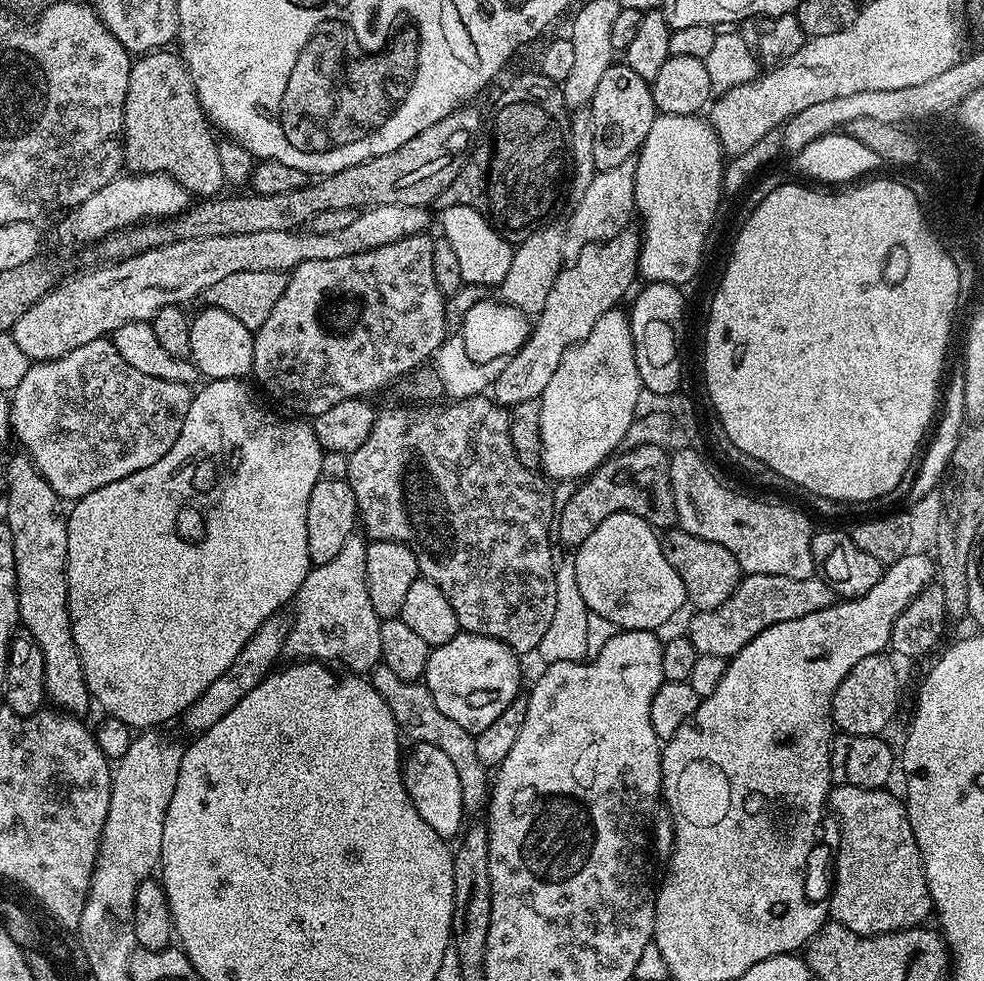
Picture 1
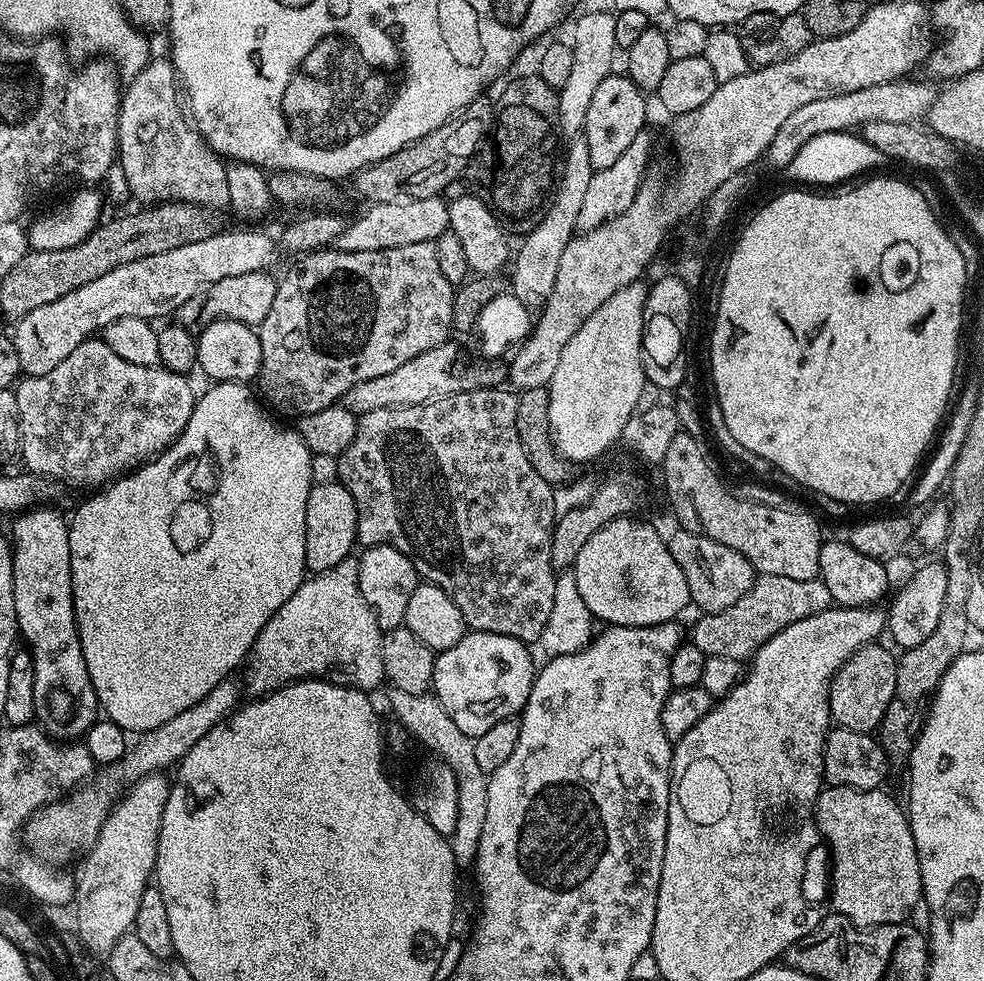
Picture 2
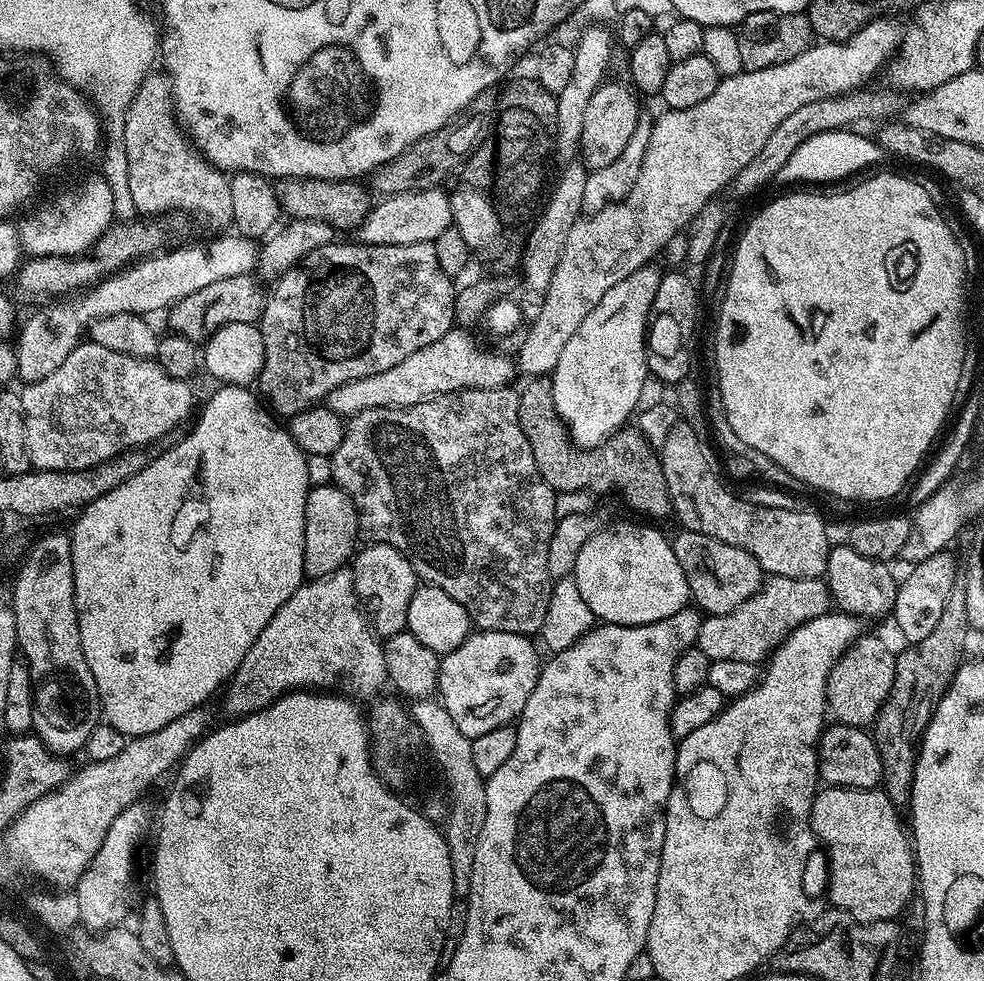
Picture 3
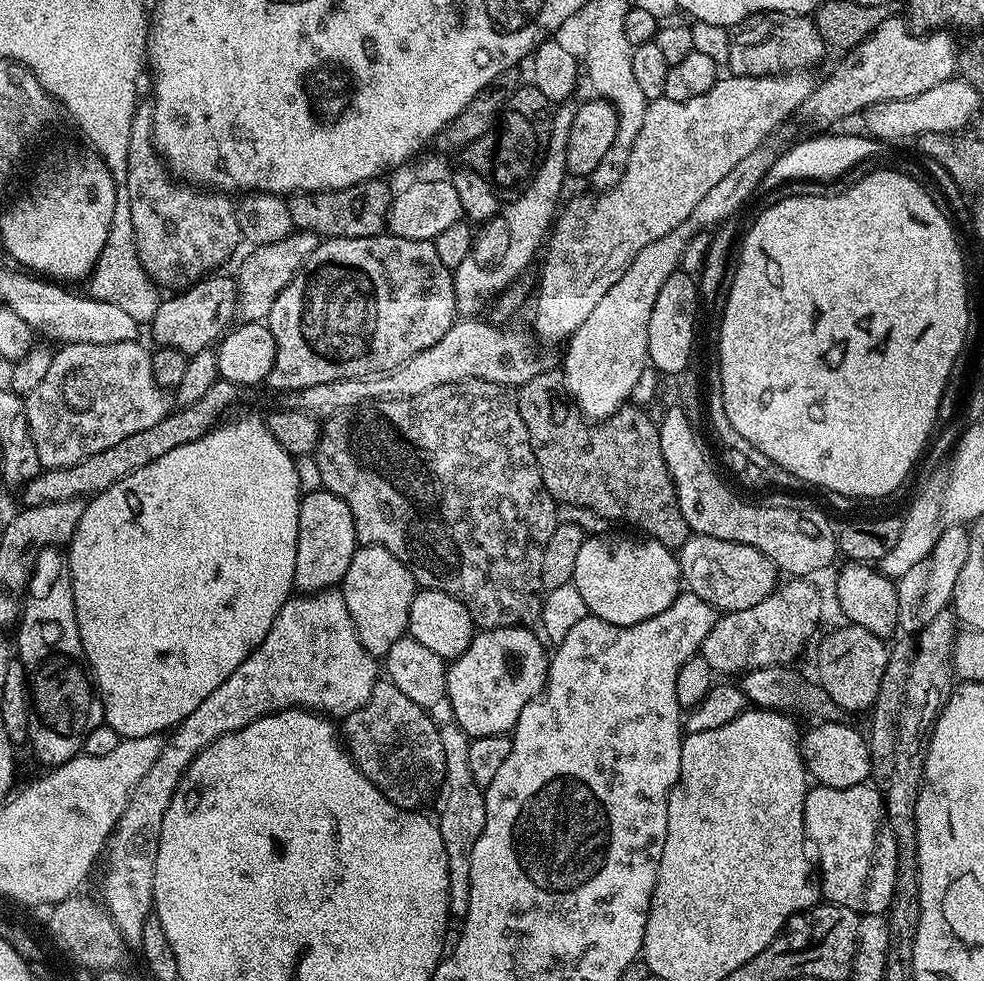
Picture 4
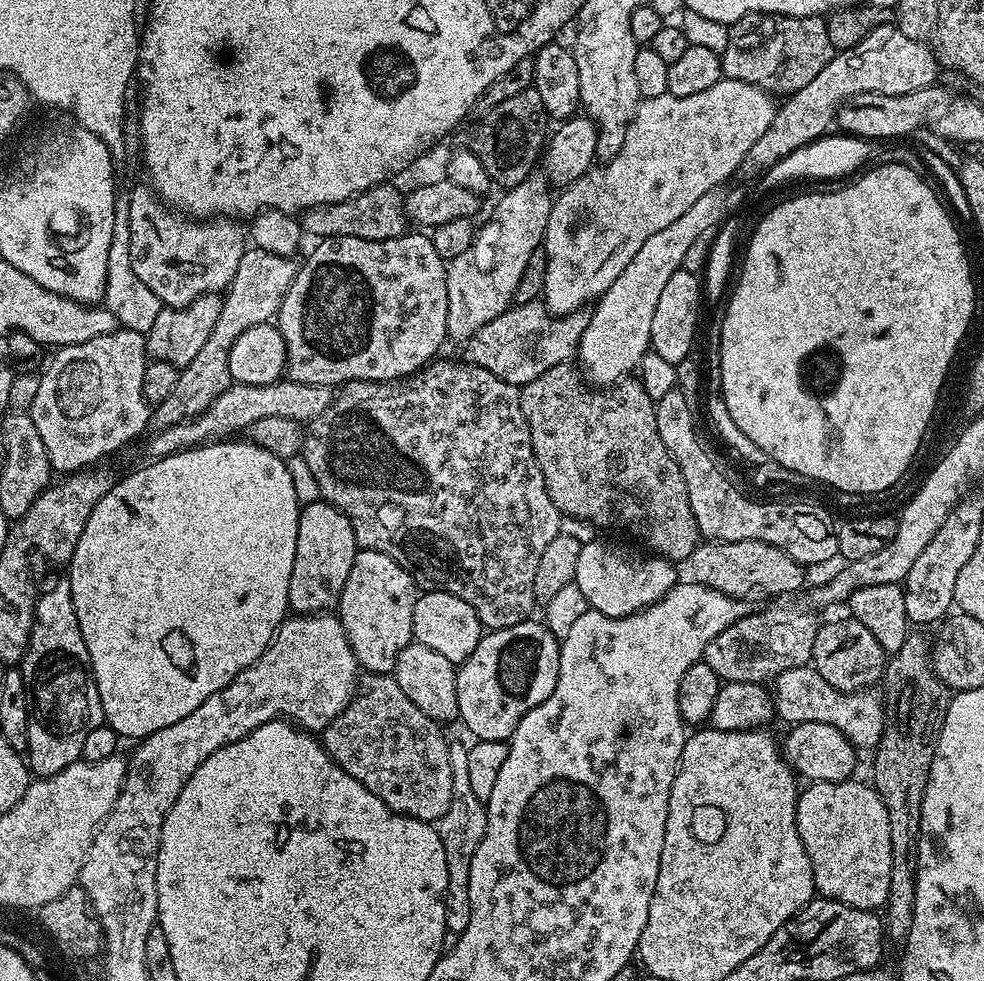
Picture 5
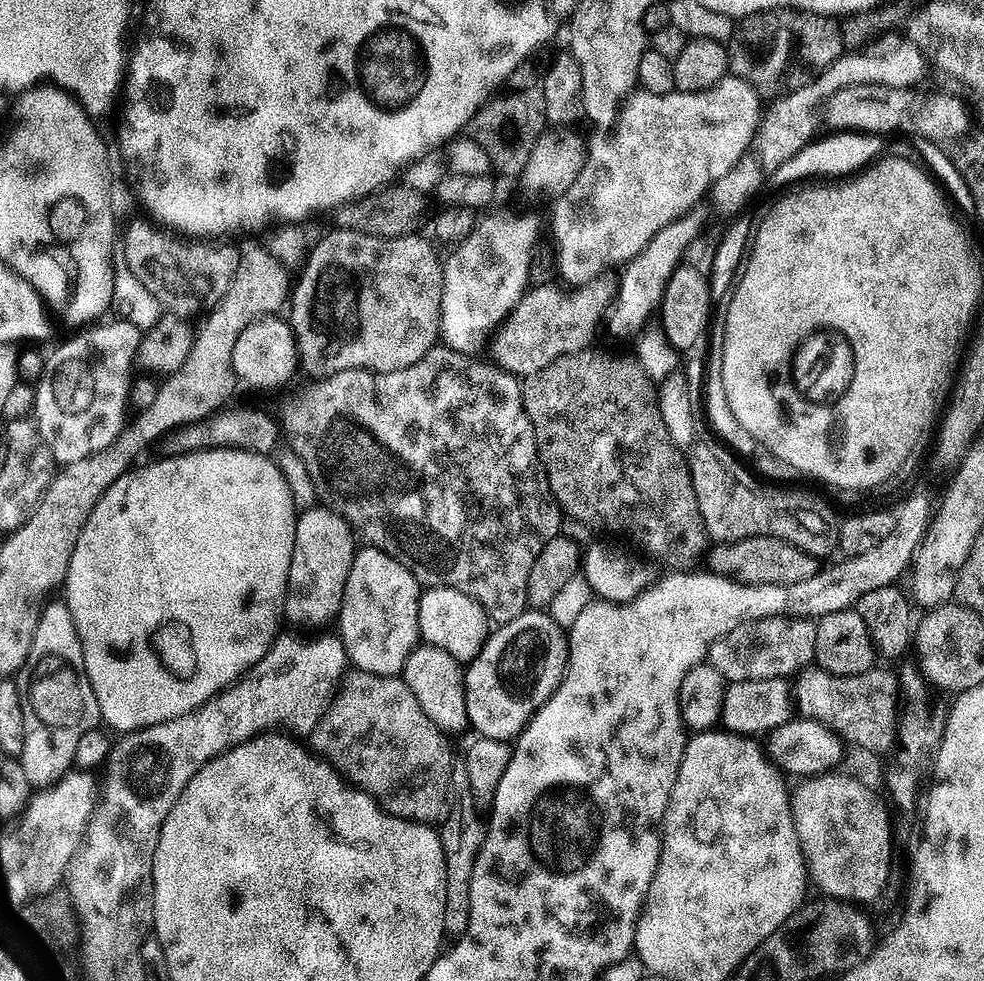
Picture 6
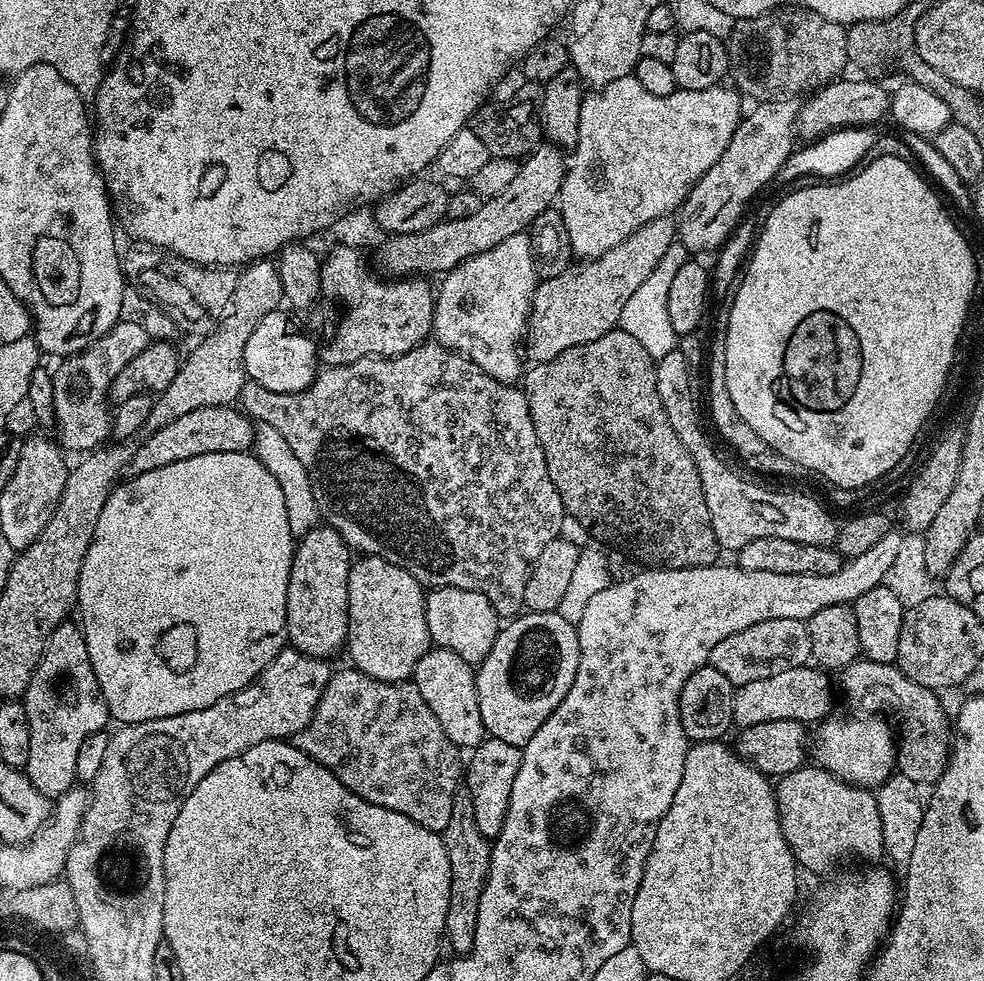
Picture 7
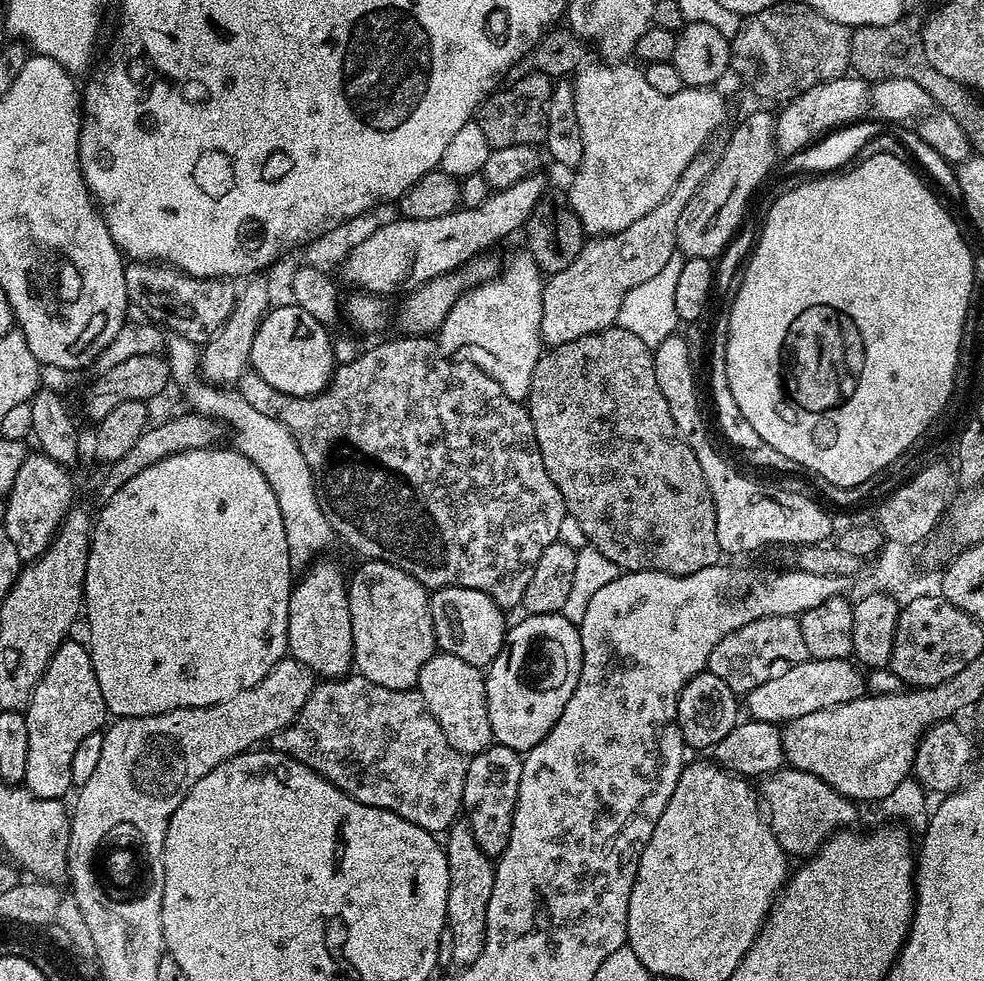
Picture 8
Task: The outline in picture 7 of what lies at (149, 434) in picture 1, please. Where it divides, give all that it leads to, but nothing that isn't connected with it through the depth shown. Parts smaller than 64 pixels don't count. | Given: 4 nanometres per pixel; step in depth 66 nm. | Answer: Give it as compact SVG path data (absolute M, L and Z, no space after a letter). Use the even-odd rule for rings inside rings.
M119 320L107 334L98 338L98 342L59 361L60 369L55 369L52 378L54 428L60 431L59 443L69 453L87 454L101 447L107 441L104 439L109 439L110 416L107 411L104 413L104 399L109 399L112 380L118 378L126 362L130 362L130 358L134 358L134 354L141 352L149 343L150 337L142 326L138 326L138 322Z

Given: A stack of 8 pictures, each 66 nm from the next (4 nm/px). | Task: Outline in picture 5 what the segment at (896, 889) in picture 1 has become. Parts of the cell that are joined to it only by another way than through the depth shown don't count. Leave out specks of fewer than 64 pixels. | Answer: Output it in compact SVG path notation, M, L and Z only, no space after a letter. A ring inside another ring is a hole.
M856 778L840 780L836 784L825 780L809 783L808 789L805 792L803 789L796 797L796 825L798 838L802 838L802 846L810 858L816 892L846 906L880 910L887 905L890 894L890 818L875 787L865 784L859 784Z

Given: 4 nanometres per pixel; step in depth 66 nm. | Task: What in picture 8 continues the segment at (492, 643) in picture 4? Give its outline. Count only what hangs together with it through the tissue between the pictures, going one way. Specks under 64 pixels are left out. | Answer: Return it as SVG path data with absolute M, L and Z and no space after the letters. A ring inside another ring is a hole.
M542 614L541 616L525 615L524 620L520 620L516 625L509 627L504 634L504 645L498 654L498 658L494 658L494 662L489 664L484 672L484 685L486 686L486 710L490 714L490 730L492 731L492 739L502 746L510 746L510 750L518 753L529 752L534 746L538 746L538 742L542 742L542 738L546 738L546 734L550 734L550 730L554 726L554 722L558 722L558 718L562 714L562 710L566 710L566 702L570 702L570 694L574 694L574 686L578 686L578 678L582 674L582 638L577 625L571 624L562 614Z

